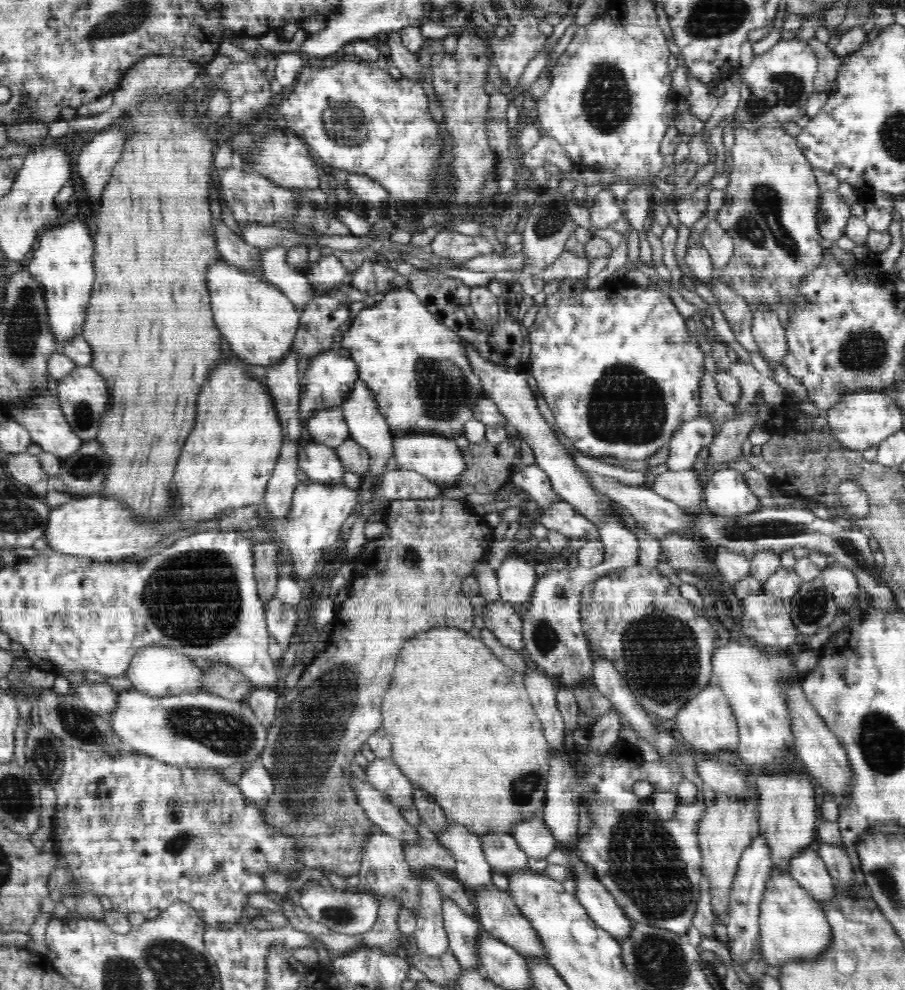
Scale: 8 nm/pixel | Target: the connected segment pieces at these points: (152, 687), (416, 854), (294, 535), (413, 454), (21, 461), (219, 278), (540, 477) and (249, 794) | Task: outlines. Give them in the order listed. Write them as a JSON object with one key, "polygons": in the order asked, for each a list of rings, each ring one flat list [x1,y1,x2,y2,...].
{"polygons":[[[147,646,140,649,132,657,126,675,134,690,153,697,205,691,202,687,202,669,196,666,189,656,172,647]],[[420,837,417,843,403,843,403,845,404,860,408,863,414,878,420,877,424,866,437,866,447,874,455,871,455,857,437,840]],[[314,480,300,483,295,488,290,515,272,525,275,535,289,548,293,564,288,571,297,580,308,581,315,573,326,546,340,544,342,524,357,509,358,492,342,483,322,484]],[[398,434,393,436,392,443,394,443,394,457,398,461,398,468,400,470,410,470,422,474,428,478,432,483,446,486,455,486,460,480,460,476,466,470,466,463,464,463,464,455,462,449,458,448,456,442,440,436,438,434]],[[26,451,18,454,7,456,6,467,12,477,18,482,25,484,30,491,38,495,44,501,48,491,47,473,42,469,41,463,37,456,32,456]],[[223,259,207,268,207,289,211,298,211,311,221,336,226,338,234,356,250,365,270,366,279,363,283,356,292,349,297,330,301,322,301,310,296,309,292,301,274,285,258,277,244,273,236,266]],[[536,463,526,466,520,476,510,478,510,482,519,491,530,495,541,511,548,510,552,504,562,500,562,497,552,489,549,477]],[[258,759,250,762,244,770,246,772,237,782,238,787,248,801,264,809,274,792,274,781,270,773]]]}

